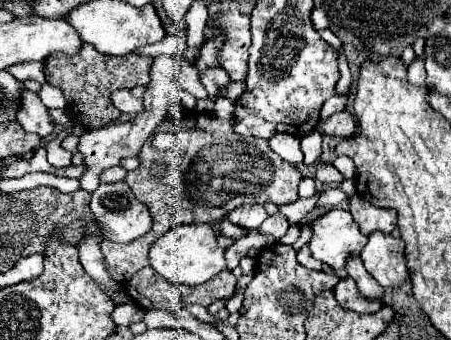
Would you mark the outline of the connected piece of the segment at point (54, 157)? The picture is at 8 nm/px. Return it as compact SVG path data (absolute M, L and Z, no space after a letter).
M64 130L60 134L58 134L51 142L49 142L45 149L48 153L48 161L49 163L56 164L56 168L68 167L72 164L71 160L73 154L61 146L61 142L68 135L71 134L71 131Z

